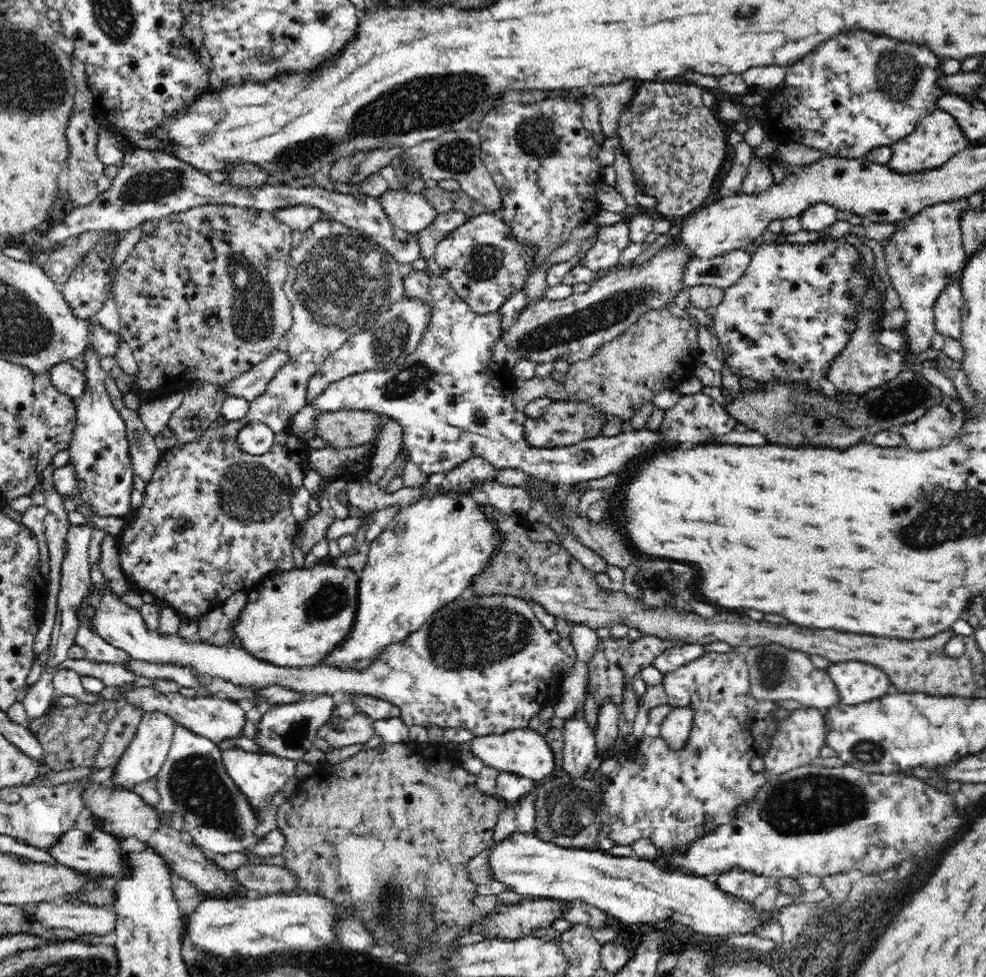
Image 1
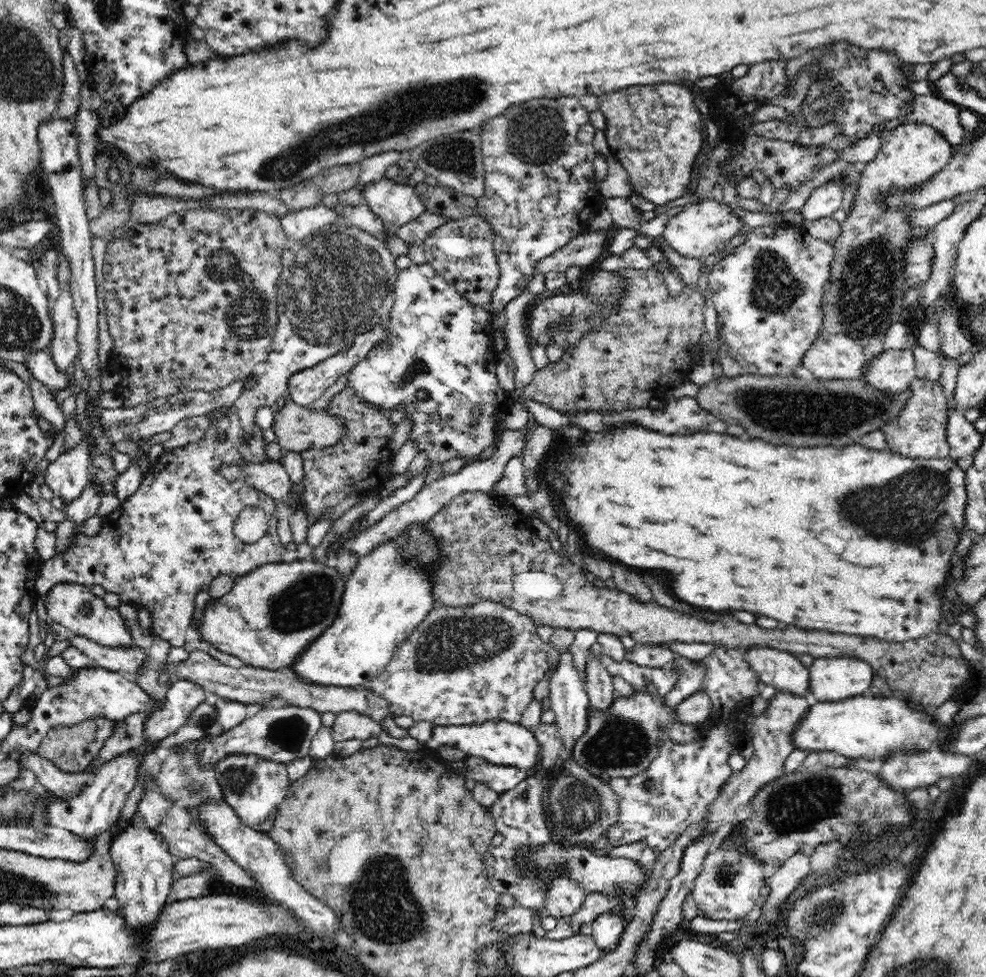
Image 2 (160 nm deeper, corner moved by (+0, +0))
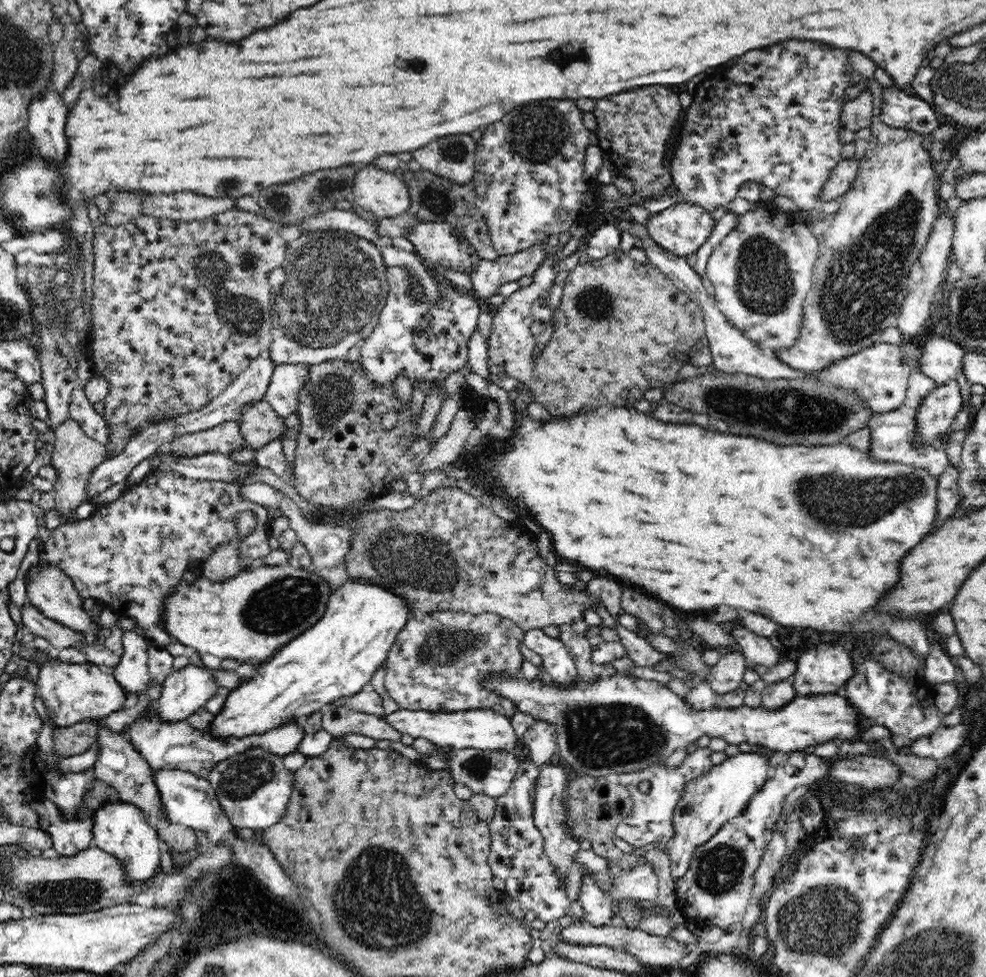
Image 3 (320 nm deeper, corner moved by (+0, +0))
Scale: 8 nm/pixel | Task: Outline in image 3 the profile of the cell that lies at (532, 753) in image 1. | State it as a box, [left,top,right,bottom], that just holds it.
[384,709,520,753]

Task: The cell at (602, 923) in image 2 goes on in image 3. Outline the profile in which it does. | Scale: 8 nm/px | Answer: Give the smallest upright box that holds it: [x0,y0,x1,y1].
[579,874,616,927]

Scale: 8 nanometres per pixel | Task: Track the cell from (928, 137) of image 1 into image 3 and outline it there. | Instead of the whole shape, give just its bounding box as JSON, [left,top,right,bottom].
[774,88,944,373]

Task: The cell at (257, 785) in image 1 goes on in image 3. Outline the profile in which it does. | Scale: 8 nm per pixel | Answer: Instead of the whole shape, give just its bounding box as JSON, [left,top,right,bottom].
[205,749,294,833]

